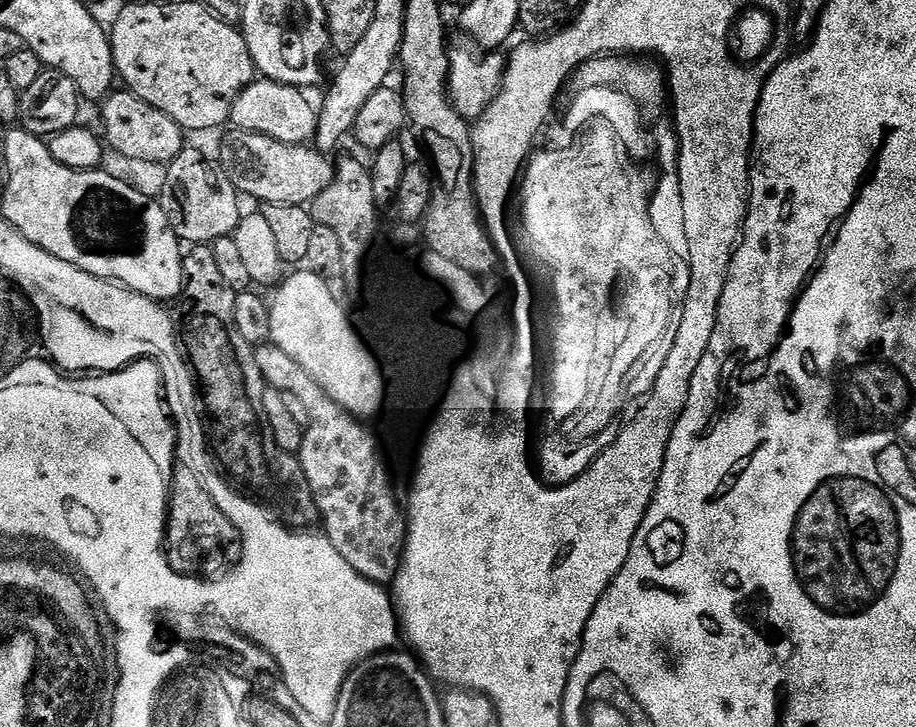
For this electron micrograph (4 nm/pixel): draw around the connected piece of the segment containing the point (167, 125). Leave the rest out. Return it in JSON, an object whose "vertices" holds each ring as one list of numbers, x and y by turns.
{"vertices":[[127,90,113,91,111,95,103,101,104,107,104,132,103,139,107,147,112,148,120,156,125,156,128,160,141,160,144,164,161,164,167,166,172,163,178,154,186,147,185,129,174,122,162,110,150,106,142,98,138,98]]}

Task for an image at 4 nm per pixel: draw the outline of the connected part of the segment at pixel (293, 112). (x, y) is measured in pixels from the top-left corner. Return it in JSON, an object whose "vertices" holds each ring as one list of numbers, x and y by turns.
{"vertices":[[263,78,253,79,247,88,243,88,240,97,232,107,233,129,242,132,257,132,274,138,283,144,307,145,316,135,317,109,307,100,305,93,288,84,279,84]]}

